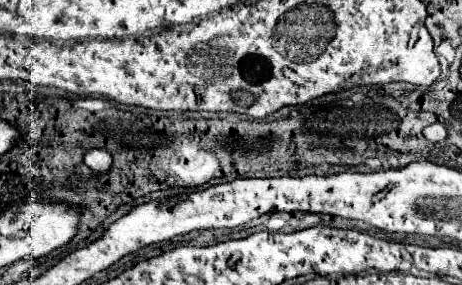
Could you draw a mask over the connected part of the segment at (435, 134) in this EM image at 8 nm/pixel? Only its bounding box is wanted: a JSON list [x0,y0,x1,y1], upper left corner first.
[424,123,446,143]

